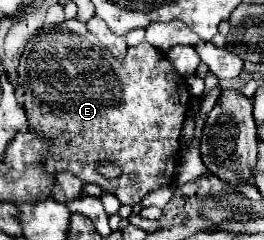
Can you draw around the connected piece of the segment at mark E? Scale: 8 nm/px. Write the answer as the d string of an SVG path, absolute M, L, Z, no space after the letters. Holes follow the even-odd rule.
M71 19L65 21L65 27L41 29L29 39L19 59L17 73L17 83L23 87L23 107L31 129L53 139L51 153L55 157L47 159L47 171L69 171L83 183L95 183L103 191L113 193L121 205L131 207L137 205L147 193L173 183L181 151L179 131L183 127L191 95L187 91L185 77L179 75L177 79L177 71L159 49L143 41L137 47L128 47L127 57L119 61L109 49L97 45L95 35L83 21ZM105 163L115 163L121 167L121 175L115 179L101 175L97 169Z

